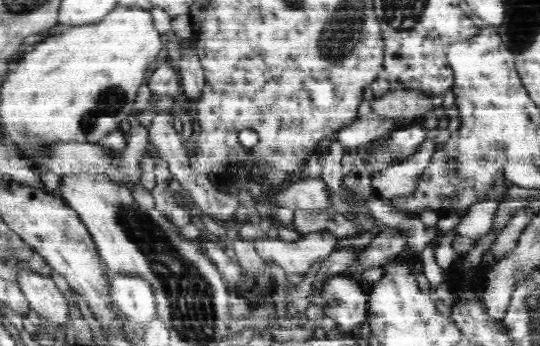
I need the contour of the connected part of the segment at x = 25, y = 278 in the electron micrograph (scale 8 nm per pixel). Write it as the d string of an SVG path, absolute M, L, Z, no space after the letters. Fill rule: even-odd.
M21 270L16 280L30 308L40 317L59 325L66 324L69 320L68 300L59 291L51 276Z

